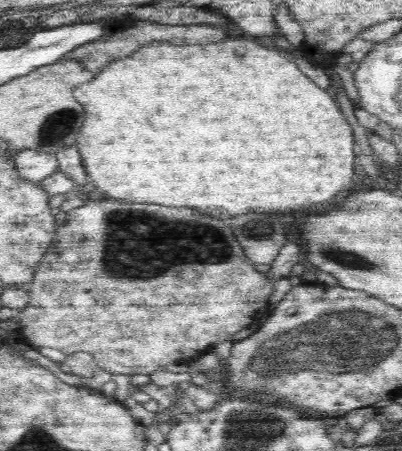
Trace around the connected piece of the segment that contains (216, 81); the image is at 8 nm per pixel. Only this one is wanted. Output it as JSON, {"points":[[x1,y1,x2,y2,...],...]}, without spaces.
{"points":[[235,38,235,40,225,40,207,46,171,46,171,44,155,44,155,42,145,44,132,56,112,61,90,82,78,85,73,90,73,95,83,105,87,118,74,142,79,149,90,186,102,190,108,199,149,202,149,204,175,206,175,208,199,208,201,214,217,216,225,220,249,212,297,210,303,206,331,200,347,184,351,184,353,162,355,162,353,130,346,120,347,117,339,109,333,93,317,87,309,77,297,69,293,60,285,57,283,50,277,47,267,48,249,40,251,39,247,38,245,42]]}

